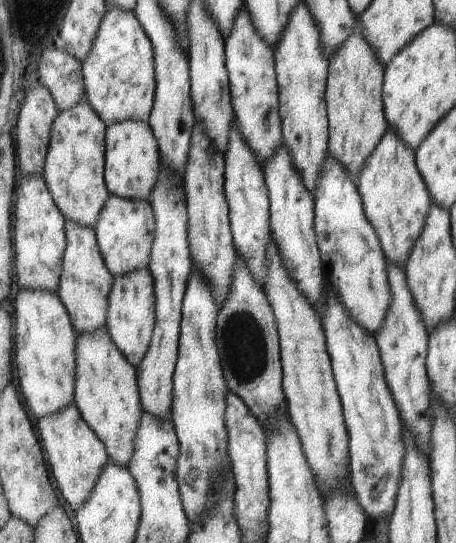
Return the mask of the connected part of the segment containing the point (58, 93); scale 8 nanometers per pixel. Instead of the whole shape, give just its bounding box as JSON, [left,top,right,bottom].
[41,49,87,112]

